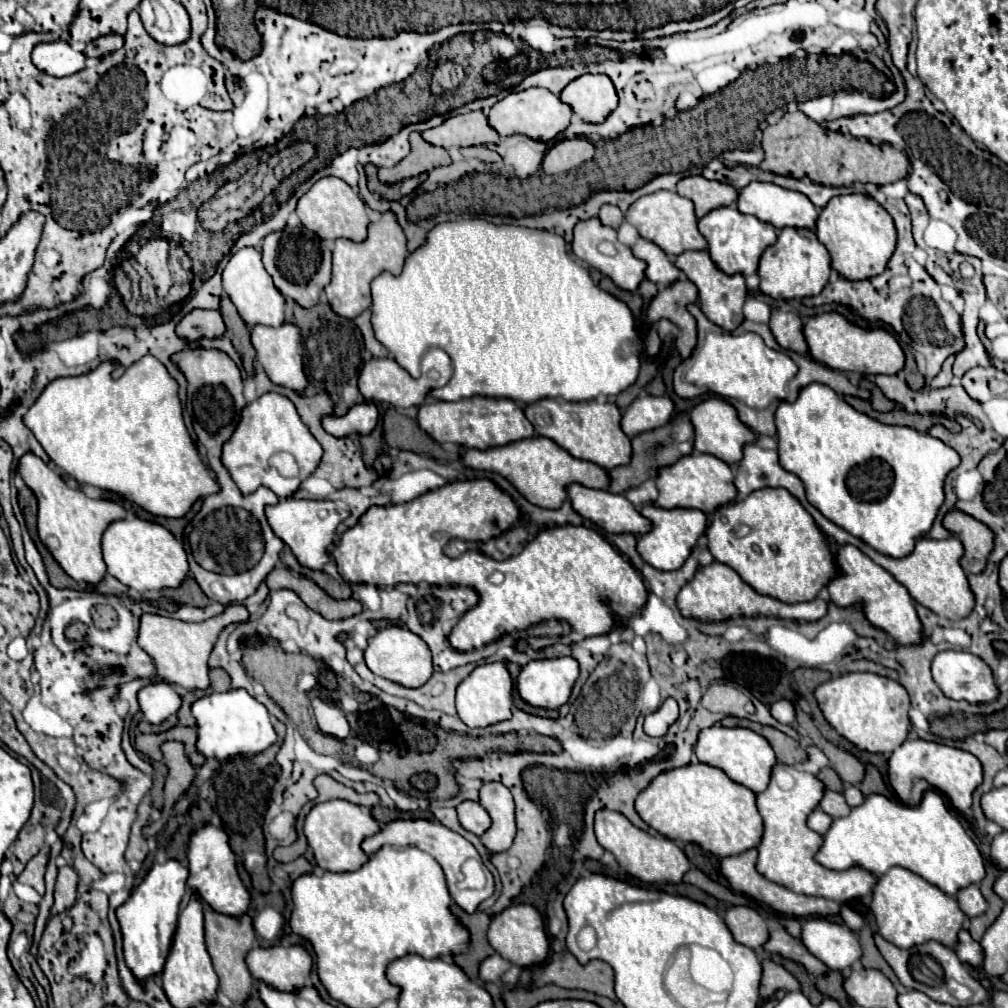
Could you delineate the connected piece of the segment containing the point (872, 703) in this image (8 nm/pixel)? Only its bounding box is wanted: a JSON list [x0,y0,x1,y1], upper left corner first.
[816,673,910,755]

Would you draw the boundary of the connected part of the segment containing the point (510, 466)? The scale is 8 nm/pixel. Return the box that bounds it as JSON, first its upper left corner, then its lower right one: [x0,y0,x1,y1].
[462,437,610,509]

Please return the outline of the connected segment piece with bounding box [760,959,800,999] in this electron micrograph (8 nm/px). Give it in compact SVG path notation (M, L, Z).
M764 961L762 963L762 985L760 985L760 997L770 999L778 989L784 991L800 991L800 983L778 963L774 961Z

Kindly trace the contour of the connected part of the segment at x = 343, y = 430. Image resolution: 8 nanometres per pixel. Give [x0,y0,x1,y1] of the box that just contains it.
[322,403,378,437]

